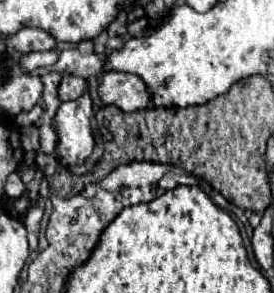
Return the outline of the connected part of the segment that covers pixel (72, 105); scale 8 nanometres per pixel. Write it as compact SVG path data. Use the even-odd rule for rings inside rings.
M88 92L78 100L60 104L56 112L56 130L56 154L62 164L82 164L92 154L92 98Z

